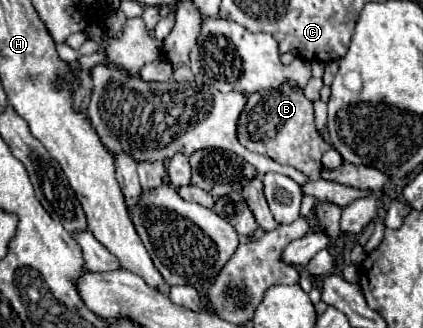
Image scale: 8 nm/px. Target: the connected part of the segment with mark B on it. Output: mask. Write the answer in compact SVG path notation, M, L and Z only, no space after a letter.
M281 84L275 90L263 90L247 96L247 106L237 124L239 142L251 152L273 158L283 166L293 166L309 180L321 180L321 158L331 144L319 134L313 118L313 104L305 98L301 88Z

